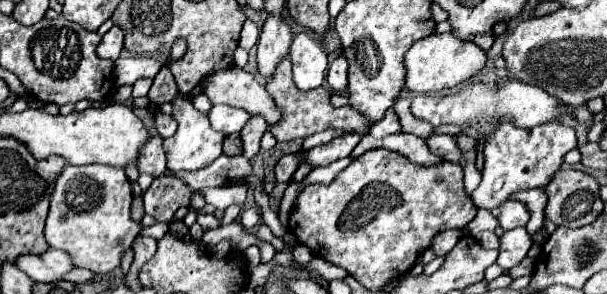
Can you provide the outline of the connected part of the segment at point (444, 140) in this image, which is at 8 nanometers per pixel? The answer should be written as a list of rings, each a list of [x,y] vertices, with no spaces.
[[[432,134],[428,140],[428,148],[432,154],[448,160],[448,162],[460,162],[462,160],[462,152],[458,150],[456,146],[456,140],[454,136],[438,136],[438,134]]]

